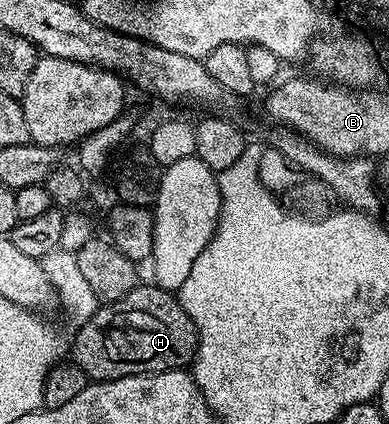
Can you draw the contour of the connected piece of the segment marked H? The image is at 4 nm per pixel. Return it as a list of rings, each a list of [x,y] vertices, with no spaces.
[[[138,284],[122,300],[101,305],[84,322],[79,323],[76,343],[70,346],[70,354],[76,365],[86,372],[92,382],[113,382],[119,378],[131,378],[134,374],[156,374],[160,370],[182,370],[192,365],[196,346],[200,342],[194,328],[194,320],[186,316],[179,297],[173,291],[163,290],[155,284]]]

